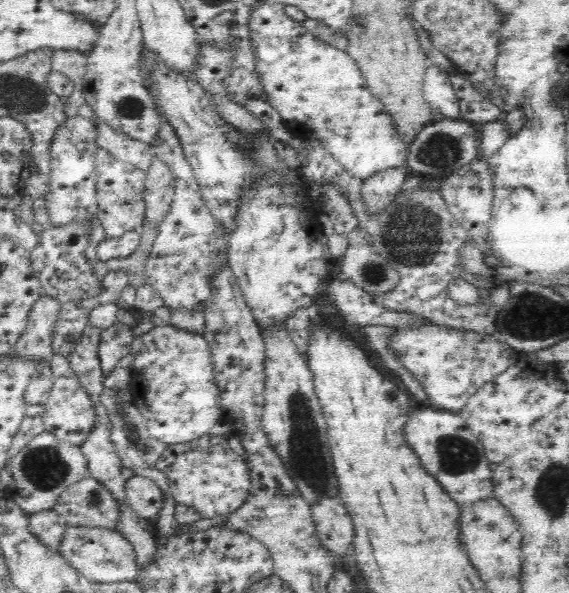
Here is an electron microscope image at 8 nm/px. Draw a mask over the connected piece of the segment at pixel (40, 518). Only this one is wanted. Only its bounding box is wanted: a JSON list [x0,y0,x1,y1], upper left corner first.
[28,510,67,552]

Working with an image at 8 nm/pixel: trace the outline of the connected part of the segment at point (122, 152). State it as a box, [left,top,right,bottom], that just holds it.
[96,120,152,170]

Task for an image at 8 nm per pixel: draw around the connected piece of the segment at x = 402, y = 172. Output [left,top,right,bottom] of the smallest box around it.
[362,167,406,216]

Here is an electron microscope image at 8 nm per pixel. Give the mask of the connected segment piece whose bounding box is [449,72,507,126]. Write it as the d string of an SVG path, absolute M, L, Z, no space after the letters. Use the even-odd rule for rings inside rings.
M450 72L449 78L459 100L462 120L480 126L493 122L501 116L503 119L506 117L507 112L500 110L490 99L476 91L471 82L454 72Z

